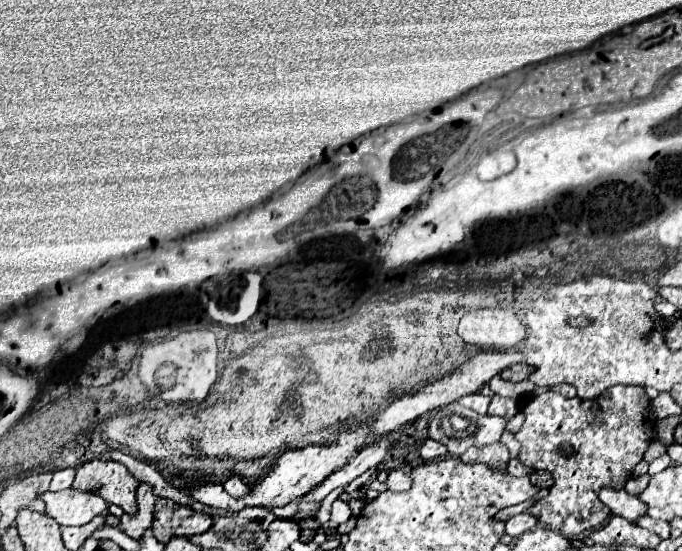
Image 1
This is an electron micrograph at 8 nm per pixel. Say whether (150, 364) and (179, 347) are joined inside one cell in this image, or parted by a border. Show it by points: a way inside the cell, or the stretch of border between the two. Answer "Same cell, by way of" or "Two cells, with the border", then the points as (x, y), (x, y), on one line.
Same cell, by way of (164, 351)

